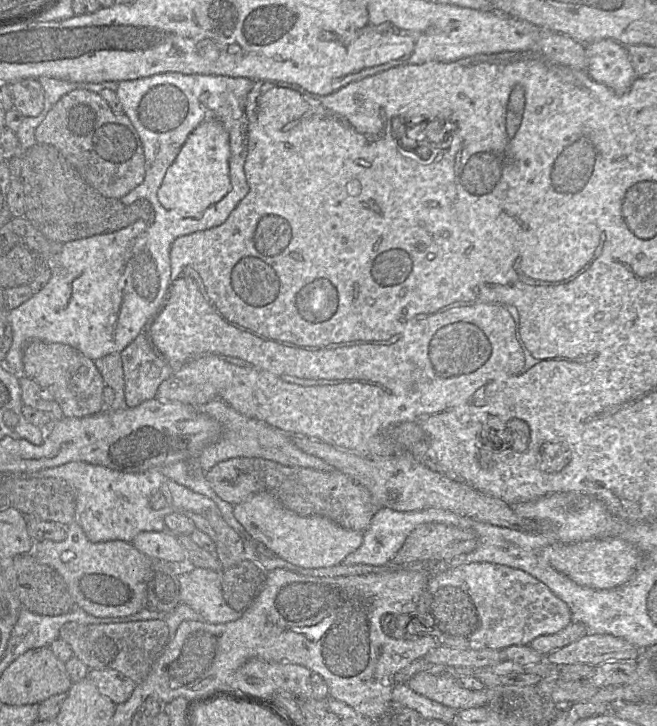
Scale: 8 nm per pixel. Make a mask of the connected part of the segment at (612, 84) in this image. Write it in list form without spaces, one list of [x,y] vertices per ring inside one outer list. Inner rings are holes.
[[[603,39],[585,45],[587,74],[615,94],[626,93],[638,77],[633,69],[626,47]]]

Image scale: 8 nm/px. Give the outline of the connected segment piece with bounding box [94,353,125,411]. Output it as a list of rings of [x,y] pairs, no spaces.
[[[112,353],[94,361],[106,386],[114,390],[114,400],[108,411],[124,407],[124,374],[120,353]]]

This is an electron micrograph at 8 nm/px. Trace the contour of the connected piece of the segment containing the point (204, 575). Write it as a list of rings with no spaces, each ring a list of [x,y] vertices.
[[[189,560],[179,563],[181,603],[198,613],[200,621],[223,624],[242,616],[243,612],[235,611],[226,603],[220,573],[207,568],[194,568]]]

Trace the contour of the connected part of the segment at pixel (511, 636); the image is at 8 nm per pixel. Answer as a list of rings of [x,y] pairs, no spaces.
[[[485,562],[460,564],[434,573],[419,599],[413,618],[419,620],[427,635],[436,638],[439,646],[463,650],[503,650],[529,645],[540,636],[560,632],[572,622],[568,605],[544,583],[522,570]]]

